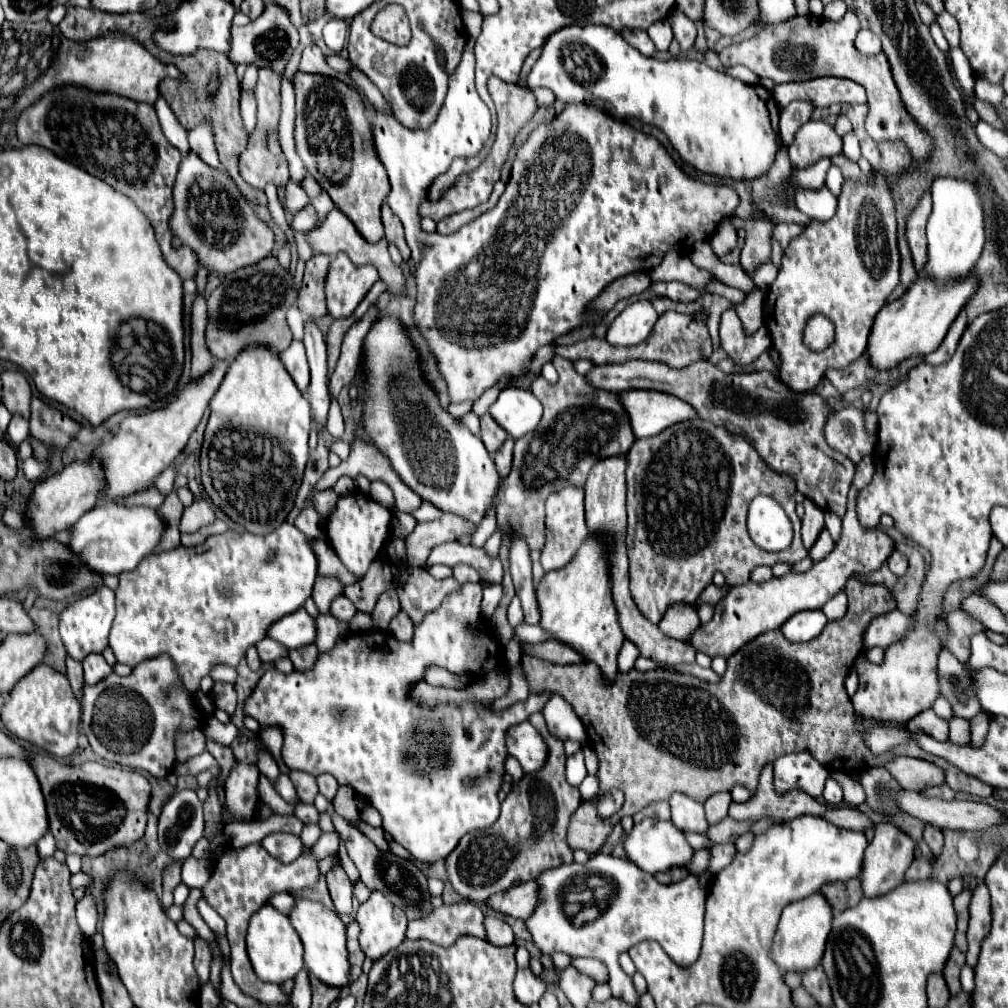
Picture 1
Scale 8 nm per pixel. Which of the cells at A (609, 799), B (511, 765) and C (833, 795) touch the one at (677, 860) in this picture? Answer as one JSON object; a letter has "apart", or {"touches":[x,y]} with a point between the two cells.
{"A":"apart","B":"apart","C":"apart"}

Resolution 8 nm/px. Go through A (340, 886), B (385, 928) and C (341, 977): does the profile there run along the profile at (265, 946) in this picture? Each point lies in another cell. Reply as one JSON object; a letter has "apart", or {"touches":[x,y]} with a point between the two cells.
{"A":"apart","B":"apart","C":{"touches":[300,939]}}

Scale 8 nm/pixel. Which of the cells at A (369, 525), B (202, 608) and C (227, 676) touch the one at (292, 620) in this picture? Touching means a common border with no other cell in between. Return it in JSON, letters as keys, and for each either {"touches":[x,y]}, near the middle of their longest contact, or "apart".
{"A":"apart","B":{"touches":[281,618]},"C":"apart"}

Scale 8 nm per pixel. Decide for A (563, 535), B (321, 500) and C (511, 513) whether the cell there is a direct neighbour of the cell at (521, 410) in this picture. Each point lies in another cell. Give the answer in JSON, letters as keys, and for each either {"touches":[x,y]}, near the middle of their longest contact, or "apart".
{"A":"apart","B":"apart","C":{"touches":[541,416]}}

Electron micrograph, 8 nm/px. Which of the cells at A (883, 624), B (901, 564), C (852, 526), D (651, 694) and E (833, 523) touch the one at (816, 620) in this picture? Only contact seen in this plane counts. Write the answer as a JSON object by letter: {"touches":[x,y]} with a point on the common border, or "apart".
{"A":"apart","B":"apart","C":{"touches":[797,612]},"D":{"touches":[804,641]},"E":"apart"}

